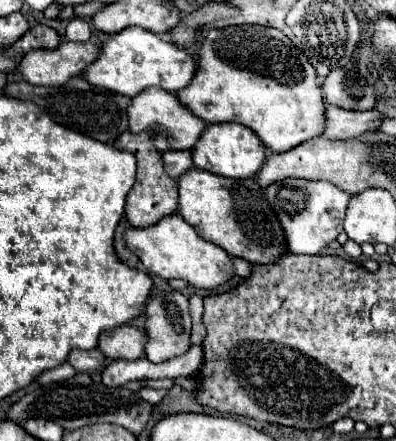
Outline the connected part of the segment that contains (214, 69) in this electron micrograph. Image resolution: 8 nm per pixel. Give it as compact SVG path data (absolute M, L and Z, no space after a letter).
M228 26L224 30L210 30L200 48L196 76L186 88L178 90L178 98L208 124L240 122L252 128L272 152L292 150L294 146L320 136L326 128L326 106L316 70L300 48L296 48L292 40L276 28Z

